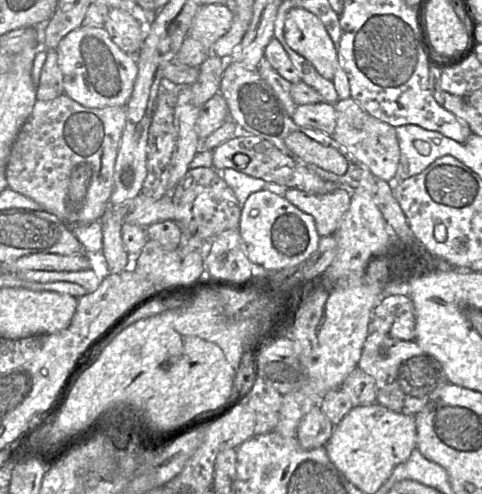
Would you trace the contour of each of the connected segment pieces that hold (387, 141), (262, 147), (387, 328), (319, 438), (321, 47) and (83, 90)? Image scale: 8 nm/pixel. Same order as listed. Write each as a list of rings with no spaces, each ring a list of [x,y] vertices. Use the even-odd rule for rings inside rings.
[[[351,97],[338,100],[335,104],[336,127],[332,137],[358,161],[363,163],[376,177],[394,182],[400,161],[400,148],[395,127],[375,118]]]
[[[239,132],[239,135],[212,150],[212,168],[221,172],[225,168],[234,169],[251,177],[261,179],[277,188],[296,188],[314,194],[330,193],[340,186],[325,180],[318,174],[284,154],[272,143],[258,136]]]
[[[383,295],[373,310],[368,332],[379,332],[402,341],[415,340],[416,316],[407,295]]]
[[[320,406],[313,407],[300,420],[297,439],[303,450],[325,447],[332,436],[335,426],[322,412]]]
[[[291,8],[285,16],[284,38],[289,47],[308,60],[322,77],[333,80],[337,67],[336,50],[316,15],[304,8]]]
[[[80,26],[69,32],[56,48],[63,73],[64,93],[89,108],[126,106],[138,74],[135,56],[123,52],[103,27]]]

